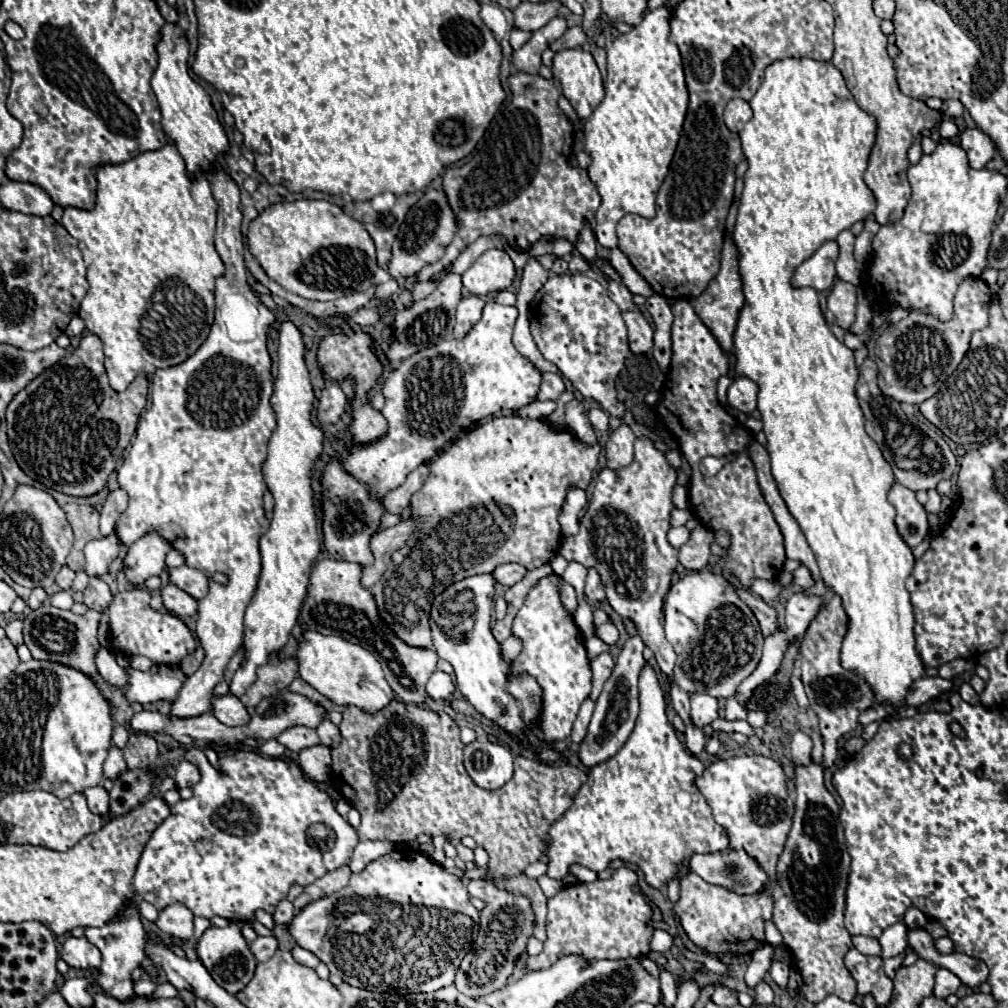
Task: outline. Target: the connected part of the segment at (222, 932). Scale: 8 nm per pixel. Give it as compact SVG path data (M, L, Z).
M231 922L225 928L215 928L215 926L207 928L205 934L201 936L201 940L197 942L197 956L203 962L203 966L209 970L211 978L221 988L225 988L229 994L237 994L239 990L243 990L249 984L249 980L253 978L253 972L257 966L257 960L251 954L249 946L241 934L239 922Z

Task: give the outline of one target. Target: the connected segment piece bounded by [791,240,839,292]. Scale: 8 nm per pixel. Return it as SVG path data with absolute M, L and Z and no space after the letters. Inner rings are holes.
M829 240L819 246L819 250L807 258L793 274L793 286L813 286L817 292L829 290L835 282L835 260L839 256L839 246Z

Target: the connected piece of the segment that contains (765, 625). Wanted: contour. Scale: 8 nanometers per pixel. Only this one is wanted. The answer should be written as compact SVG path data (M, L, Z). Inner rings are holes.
M735 588L737 596L753 610L755 618L759 620L761 624L761 630L763 630L763 636L771 634L771 630L777 630L777 610L769 604L765 604L759 596L753 596L749 590L743 590L743 588Z

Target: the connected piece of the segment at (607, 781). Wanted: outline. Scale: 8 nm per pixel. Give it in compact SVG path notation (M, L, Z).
M651 666L643 668L639 676L639 702L641 712L635 724L633 734L623 744L623 748L611 756L607 762L601 762L589 770L589 780L577 792L573 806L551 826L549 842L549 870L547 876L563 880L569 876L569 866L579 862L595 872L605 870L611 860L627 860L641 868L645 880L653 888L661 888L673 876L667 876L667 862L679 866L687 862L691 854L707 854L727 848L729 836L723 826L713 820L709 804L703 800L703 794L695 786L695 778L703 772L703 764L685 752L681 746L675 728L669 724L665 714L665 696L657 682L657 676Z

